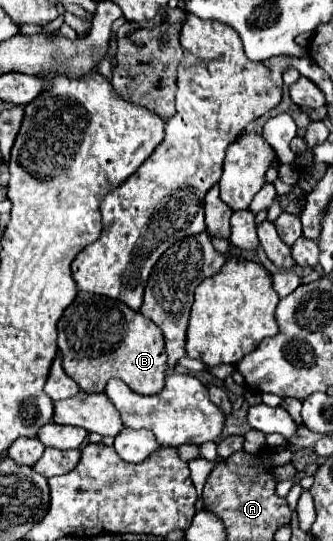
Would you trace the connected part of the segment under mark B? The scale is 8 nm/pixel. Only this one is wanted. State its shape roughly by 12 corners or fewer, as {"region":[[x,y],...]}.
{"region":[[79,291],[57,323],[63,369],[89,395],[109,379],[165,389],[161,329]]}

